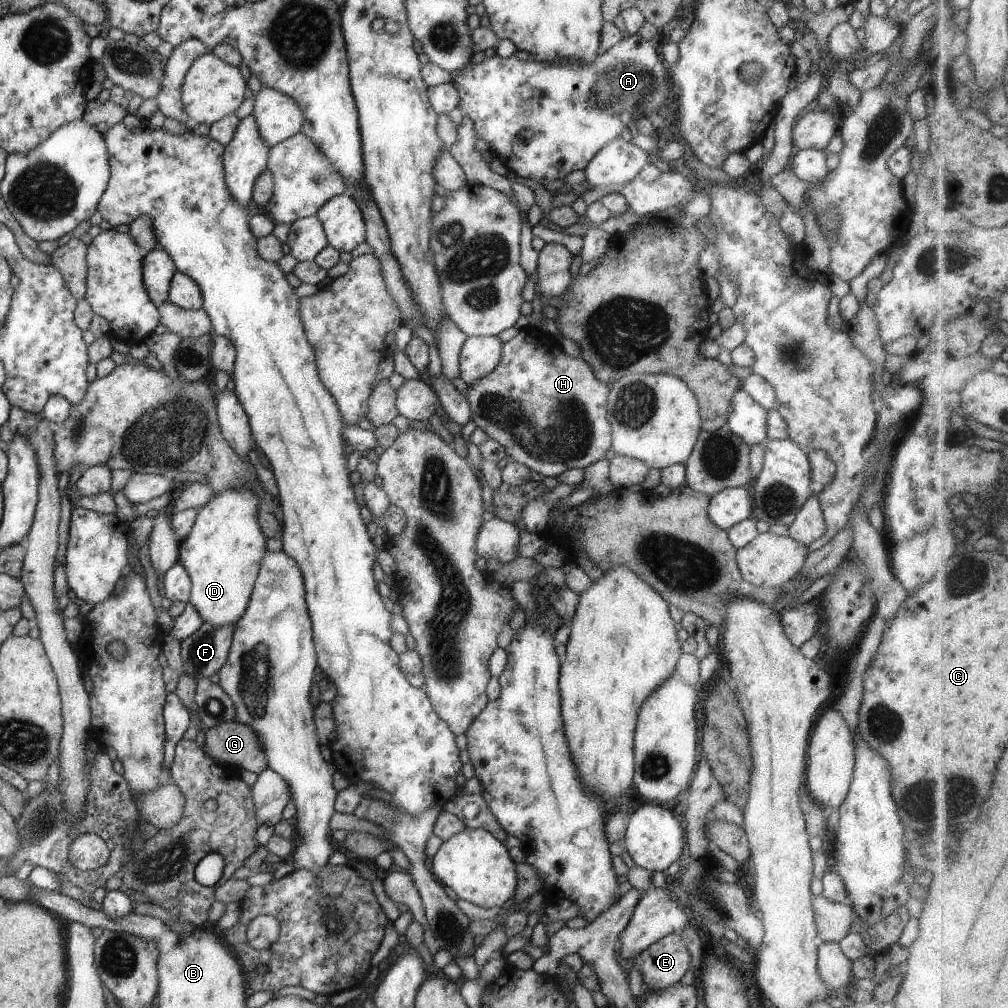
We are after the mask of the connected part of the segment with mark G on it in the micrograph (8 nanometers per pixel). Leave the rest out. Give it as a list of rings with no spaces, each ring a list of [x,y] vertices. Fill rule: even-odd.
[[[222,722],[204,730],[206,742],[203,750],[214,760],[220,760],[233,769],[248,770],[260,774],[268,767],[260,738],[252,726],[240,722]]]

